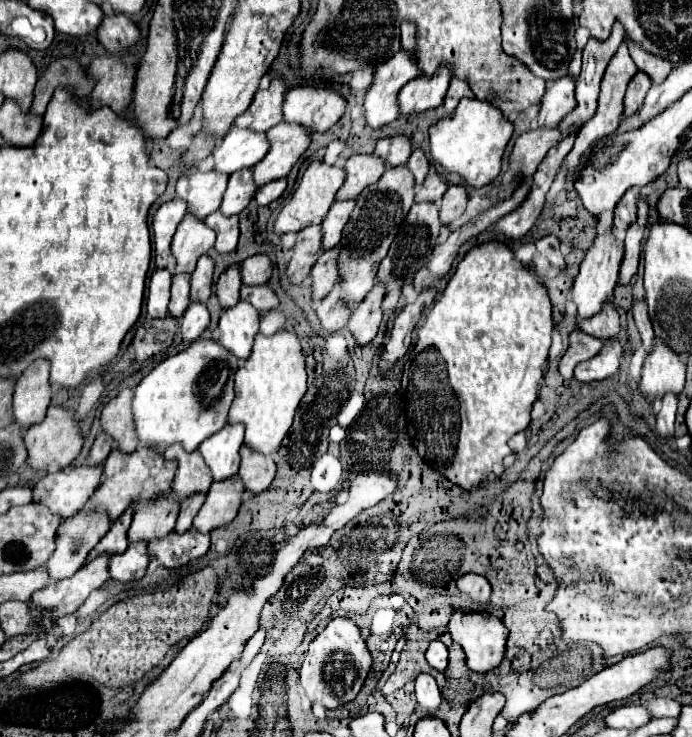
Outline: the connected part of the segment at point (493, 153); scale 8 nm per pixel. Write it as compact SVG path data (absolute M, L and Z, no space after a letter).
M465 98L459 102L451 118L443 118L429 128L429 152L443 172L459 174L463 184L469 188L481 188L493 182L501 172L501 158L511 132L513 124L503 122L503 116L495 106L487 106L487 102L479 102L475 98Z

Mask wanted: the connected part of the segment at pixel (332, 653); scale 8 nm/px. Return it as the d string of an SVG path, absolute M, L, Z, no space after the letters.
M347 618L331 620L327 628L309 644L307 656L299 668L305 696L311 702L321 702L329 710L351 702L359 694L365 682L365 676L371 668L371 662L373 662L371 654L365 642L361 640L359 628Z

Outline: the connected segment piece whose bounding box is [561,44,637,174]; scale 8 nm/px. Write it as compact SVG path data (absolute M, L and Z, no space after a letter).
M621 44L619 50L617 50L617 54L611 58L611 62L609 62L609 66L607 66L607 70L605 70L605 76L603 76L603 82L601 82L601 94L599 94L597 112L595 112L595 116L587 122L587 126L583 126L583 130L579 130L577 140L575 140L575 146L573 146L573 150L567 154L567 158L565 158L565 162L563 162L563 168L561 168L563 174L579 172L579 164L581 164L583 154L585 154L589 148L593 148L599 140L611 136L611 134L617 130L617 126L619 126L619 122L621 122L621 114L623 114L625 88L627 88L627 82L629 82L635 74L637 74L637 70L635 70L635 64L631 62L631 56L629 56L629 52L627 52L627 44Z

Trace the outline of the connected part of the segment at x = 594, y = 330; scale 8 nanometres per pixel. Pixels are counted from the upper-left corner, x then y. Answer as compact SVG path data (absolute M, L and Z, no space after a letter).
M607 302L607 306L603 306L599 316L579 322L579 328L583 332L599 338L599 340L609 340L609 338L615 338L619 334L621 318L619 318L619 312Z

